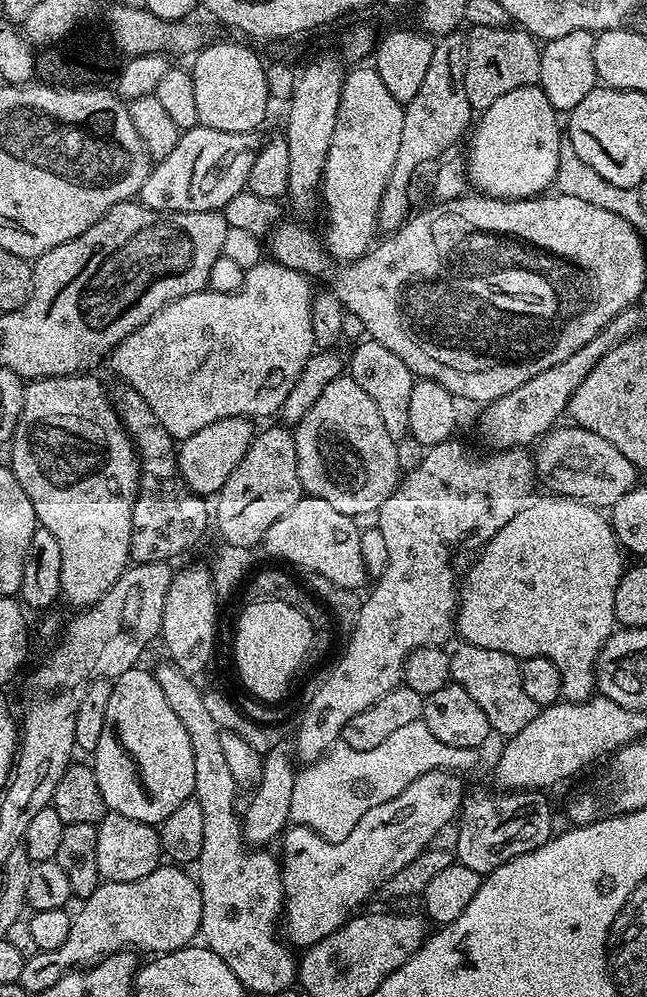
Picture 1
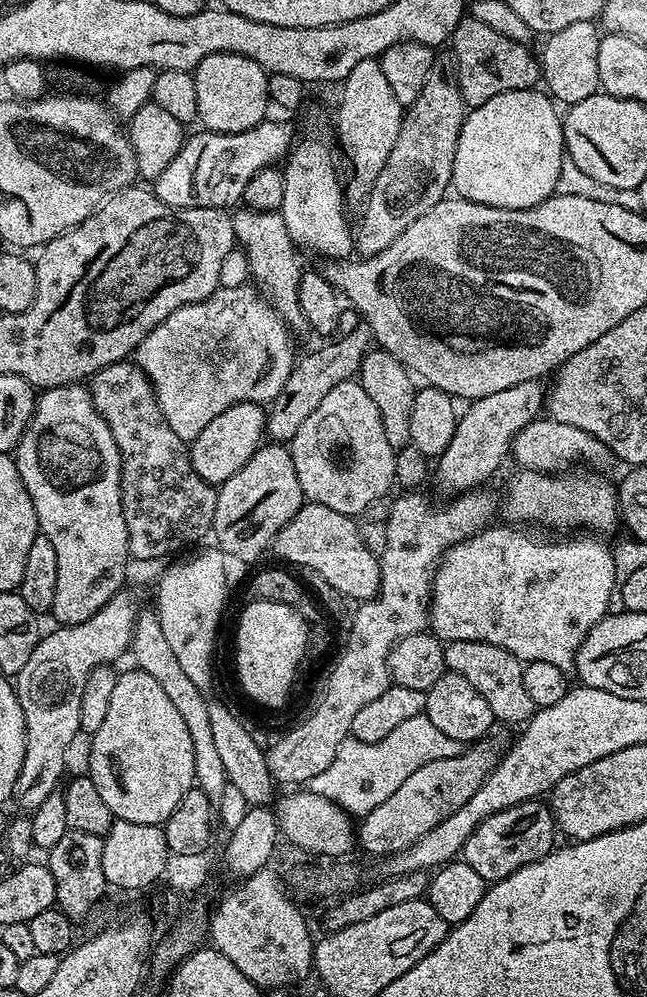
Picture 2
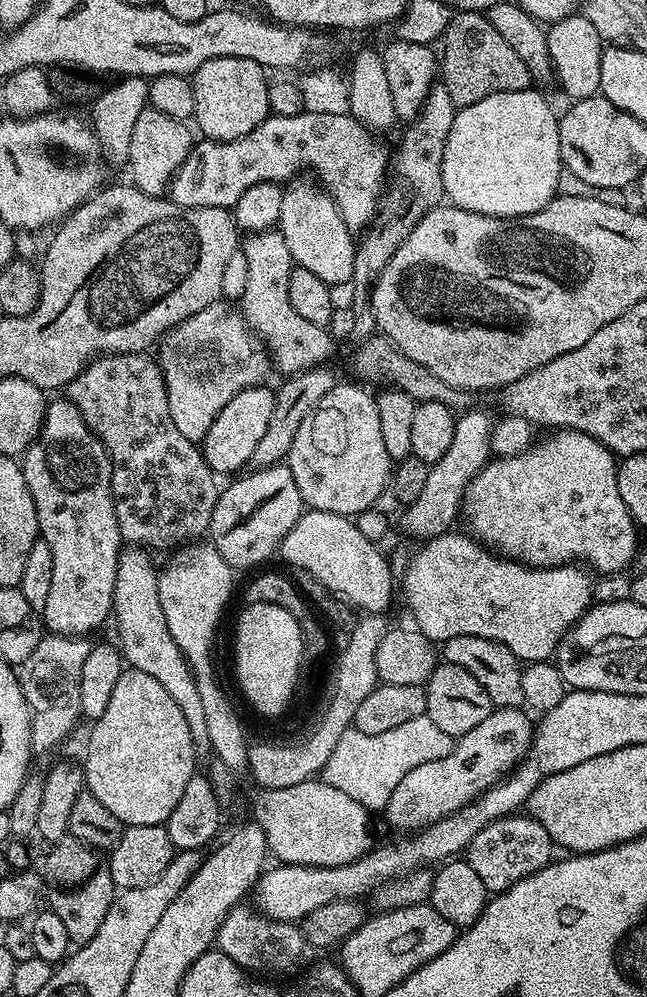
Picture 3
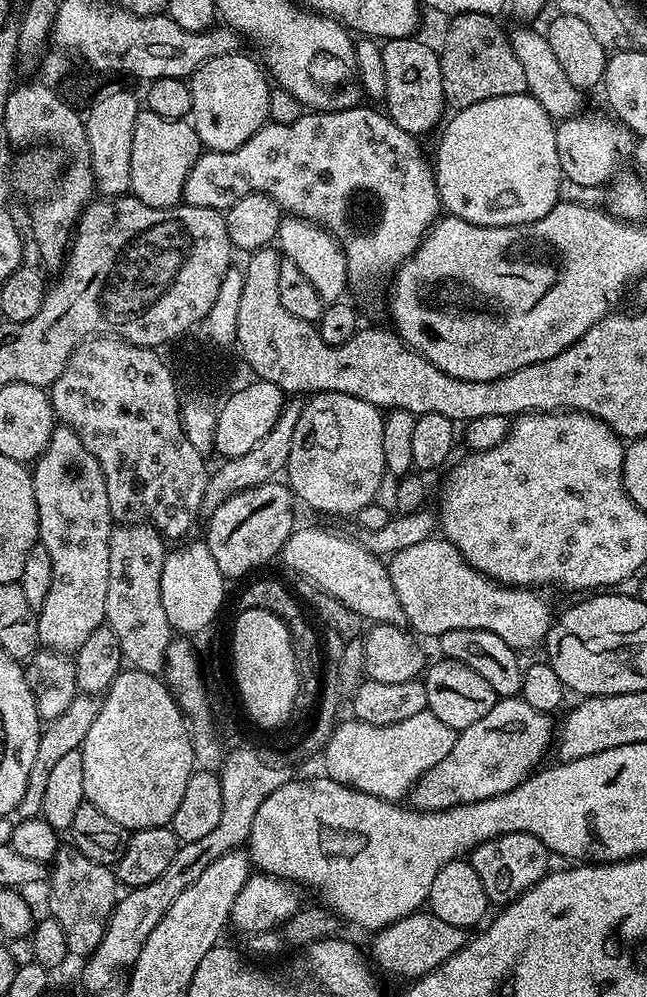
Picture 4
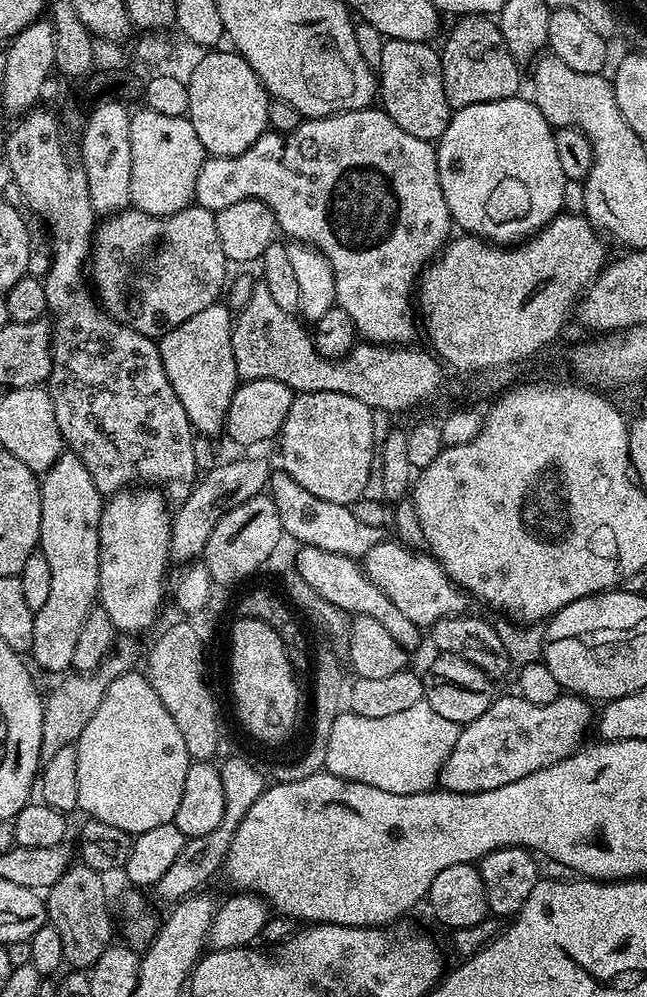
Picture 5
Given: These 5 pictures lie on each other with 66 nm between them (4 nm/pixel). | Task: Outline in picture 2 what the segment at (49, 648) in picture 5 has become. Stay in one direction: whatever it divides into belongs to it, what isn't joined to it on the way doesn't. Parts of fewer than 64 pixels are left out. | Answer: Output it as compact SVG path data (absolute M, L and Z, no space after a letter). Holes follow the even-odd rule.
M83 383L67 384L57 388L43 389L37 395L36 409L30 418L28 428L22 434L22 438L16 443L14 459L18 466L18 474L26 486L26 494L30 494L30 502L34 502L34 514L39 535L50 538L58 557L58 586L54 589L54 606L52 607L51 619L56 619L57 625L77 624L86 622L86 618L94 618L110 598L114 598L116 592L125 587L124 575L128 572L130 557L128 554L128 531L126 530L126 518L122 510L122 490L120 489L120 451L118 442L114 442L114 434L110 434L110 426L98 414L98 410L92 401L91 391Z

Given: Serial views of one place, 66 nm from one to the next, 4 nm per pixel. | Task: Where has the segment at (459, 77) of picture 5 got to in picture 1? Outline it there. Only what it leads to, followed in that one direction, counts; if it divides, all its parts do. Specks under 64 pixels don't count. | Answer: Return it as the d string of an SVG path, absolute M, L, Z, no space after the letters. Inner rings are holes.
M478 26L467 29L466 39L468 41L466 98L470 98L473 110L494 106L494 102L498 102L502 94L510 94L510 90L539 85L542 70L541 45L531 33L519 26Z

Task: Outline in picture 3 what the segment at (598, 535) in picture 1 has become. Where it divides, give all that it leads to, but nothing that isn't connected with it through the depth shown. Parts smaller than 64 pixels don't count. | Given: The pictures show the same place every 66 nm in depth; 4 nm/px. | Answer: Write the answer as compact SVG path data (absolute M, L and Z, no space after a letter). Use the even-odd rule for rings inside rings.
M449 530L440 536L435 536L433 540L427 541L421 547L424 549L409 562L408 569L404 572L404 596L408 599L408 608L412 611L413 618L416 619L414 621L415 627L422 634L426 634L426 638L433 642L443 642L459 636L473 636L474 638L486 638L490 642L498 642L502 646L506 646L506 650L510 650L510 654L514 654L516 659L521 662L552 660L556 655L557 648L560 647L561 640L567 637L568 633L572 631L572 627L584 617L584 613L594 603L592 580L587 576L589 573L576 564L559 564L556 568L531 568L528 564L520 564L517 560L509 560L508 557L485 548L479 540L463 531L461 531L462 533L456 531Z

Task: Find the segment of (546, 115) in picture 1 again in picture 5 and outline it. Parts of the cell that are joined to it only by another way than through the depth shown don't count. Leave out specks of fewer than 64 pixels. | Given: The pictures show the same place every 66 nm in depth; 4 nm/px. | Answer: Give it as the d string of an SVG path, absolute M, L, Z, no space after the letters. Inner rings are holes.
M520 99L482 102L455 109L435 145L438 178L455 227L461 233L471 234L496 246L512 246L536 235L555 216L561 215L564 208L566 181L558 162L556 133L531 99Z

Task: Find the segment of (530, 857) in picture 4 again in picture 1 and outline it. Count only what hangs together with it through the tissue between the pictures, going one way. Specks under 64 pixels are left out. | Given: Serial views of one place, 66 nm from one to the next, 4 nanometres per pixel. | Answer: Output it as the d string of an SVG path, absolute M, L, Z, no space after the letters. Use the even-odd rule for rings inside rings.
M495 790L496 792L472 792L469 791L465 795L463 805L458 813L458 825L460 829L456 832L456 848L454 847L455 859L462 866L466 866L470 870L479 872L481 874L487 874L493 872L498 866L502 866L506 862L510 862L514 858L518 858L522 854L530 854L530 850L538 850L542 847L547 840L552 839L554 835L554 829L552 829L552 804L547 800L545 793L540 790Z

